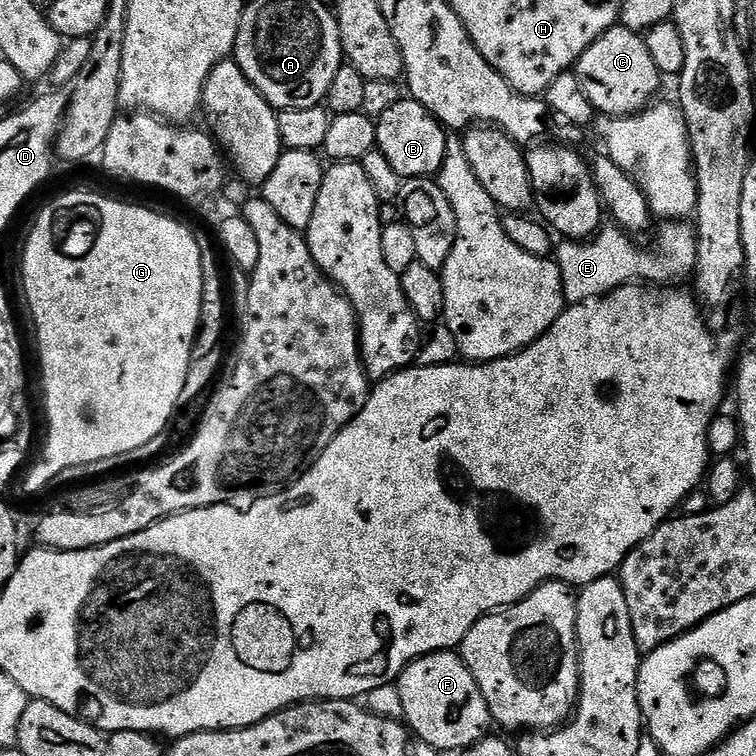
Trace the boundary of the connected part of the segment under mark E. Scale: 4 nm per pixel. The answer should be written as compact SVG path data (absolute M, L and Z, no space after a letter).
M661 102L653 103L651 106L644 109L639 116L621 116L619 118L612 118L607 121L608 125L604 128L604 144L606 147L607 155L611 156L613 162L622 169L628 176L631 176L632 181L644 191L644 197L648 199L649 206L652 207L653 217L660 218L665 216L666 219L672 220L669 224L664 224L660 228L660 233L656 236L656 252L651 252L648 248L639 248L635 244L633 237L629 233L625 232L623 228L617 228L615 226L601 227L600 231L590 240L564 240L557 243L554 248L554 259L558 270L562 274L562 286L564 287L564 299L568 304L577 304L578 302L586 302L588 298L598 298L599 296L605 296L608 292L613 292L616 288L621 288L627 284L639 284L641 282L649 286L668 286L673 282L680 282L684 276L684 272L691 273L696 267L696 230L691 223L683 224L680 219L683 216L691 217L696 211L696 174L694 171L694 157L692 155L692 142L688 138L688 123L684 120L684 114L680 111L679 107L675 103L672 104L660 104Z

